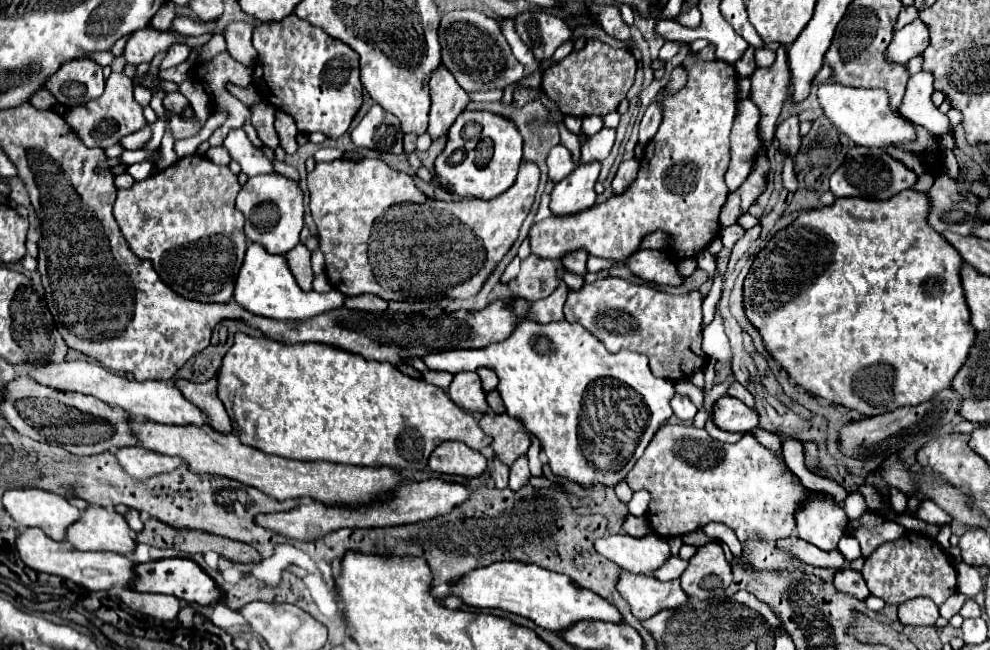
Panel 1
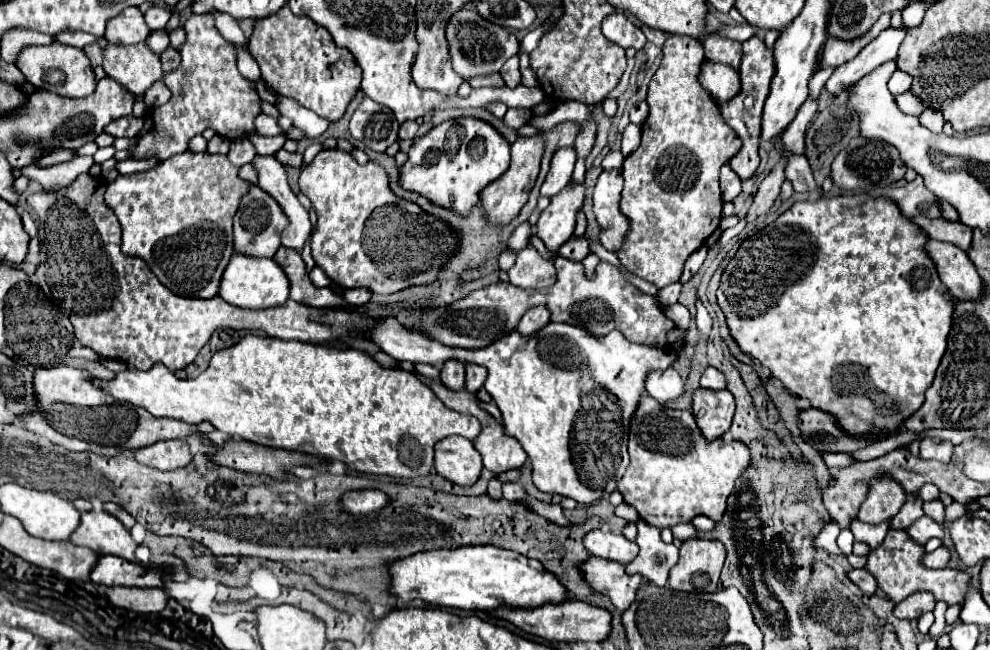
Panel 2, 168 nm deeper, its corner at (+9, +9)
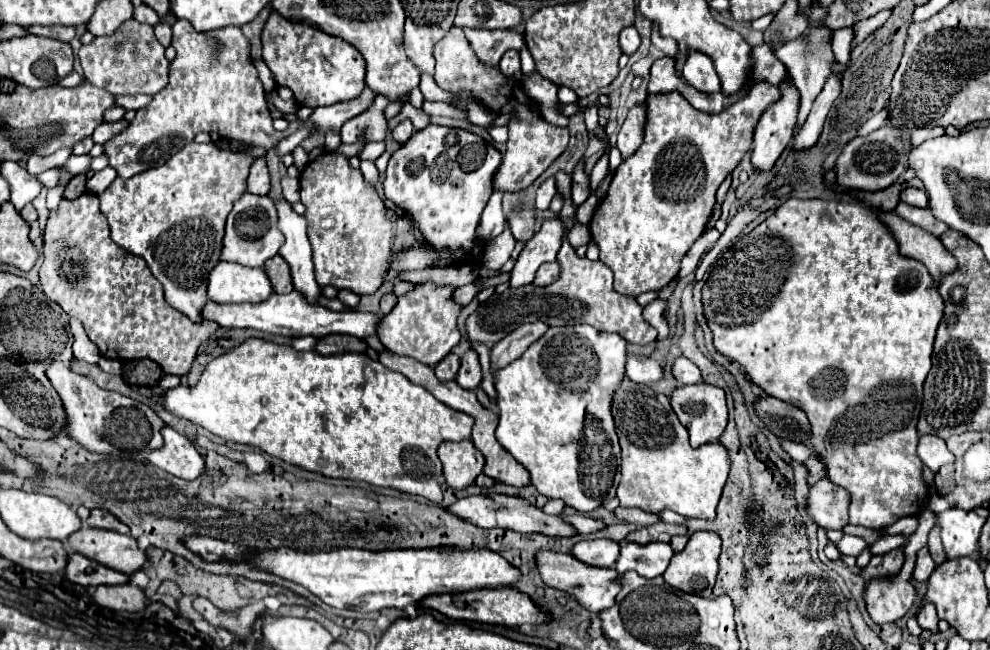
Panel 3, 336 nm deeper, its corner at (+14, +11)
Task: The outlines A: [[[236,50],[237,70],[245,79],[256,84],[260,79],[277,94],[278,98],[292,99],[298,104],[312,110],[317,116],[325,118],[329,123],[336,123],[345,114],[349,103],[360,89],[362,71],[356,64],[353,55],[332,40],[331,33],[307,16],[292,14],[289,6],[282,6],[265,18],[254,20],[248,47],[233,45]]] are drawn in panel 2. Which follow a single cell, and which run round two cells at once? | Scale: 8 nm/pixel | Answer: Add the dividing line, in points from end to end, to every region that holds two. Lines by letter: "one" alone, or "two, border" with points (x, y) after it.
A: two, border (247, 47), (250, 55), (258, 65), (261, 78)

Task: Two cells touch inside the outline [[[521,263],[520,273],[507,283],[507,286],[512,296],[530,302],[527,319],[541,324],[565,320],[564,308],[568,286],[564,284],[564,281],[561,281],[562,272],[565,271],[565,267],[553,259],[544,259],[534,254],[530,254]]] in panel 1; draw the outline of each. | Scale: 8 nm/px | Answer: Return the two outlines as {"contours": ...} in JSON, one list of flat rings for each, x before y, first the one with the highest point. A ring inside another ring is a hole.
{"contours":[[[530,254,521,263,520,273,507,283,512,296,533,302,549,297,556,290,557,261]],[[558,264,557,277,559,284,556,290,545,299,530,302,527,319,541,324,565,320,564,308,568,286,564,284,564,281,561,281,563,271,565,271,565,267]]]}

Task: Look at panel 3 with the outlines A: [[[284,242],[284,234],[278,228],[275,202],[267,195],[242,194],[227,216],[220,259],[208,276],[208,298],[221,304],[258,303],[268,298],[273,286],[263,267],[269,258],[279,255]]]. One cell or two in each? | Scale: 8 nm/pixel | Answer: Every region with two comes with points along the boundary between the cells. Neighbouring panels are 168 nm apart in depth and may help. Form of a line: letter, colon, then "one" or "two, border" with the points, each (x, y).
A: two, border (219, 261), (236, 262), (251, 267), (262, 267)

